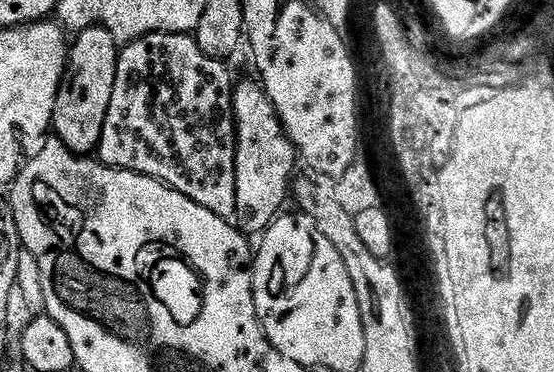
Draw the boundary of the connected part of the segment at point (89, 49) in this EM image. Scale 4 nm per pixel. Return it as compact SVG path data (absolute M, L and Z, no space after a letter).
M93 25L90 29L81 29L74 34L69 45L67 69L55 100L53 118L54 136L69 152L91 155L98 150L109 99L113 93L119 55L120 50L111 32L102 25Z

